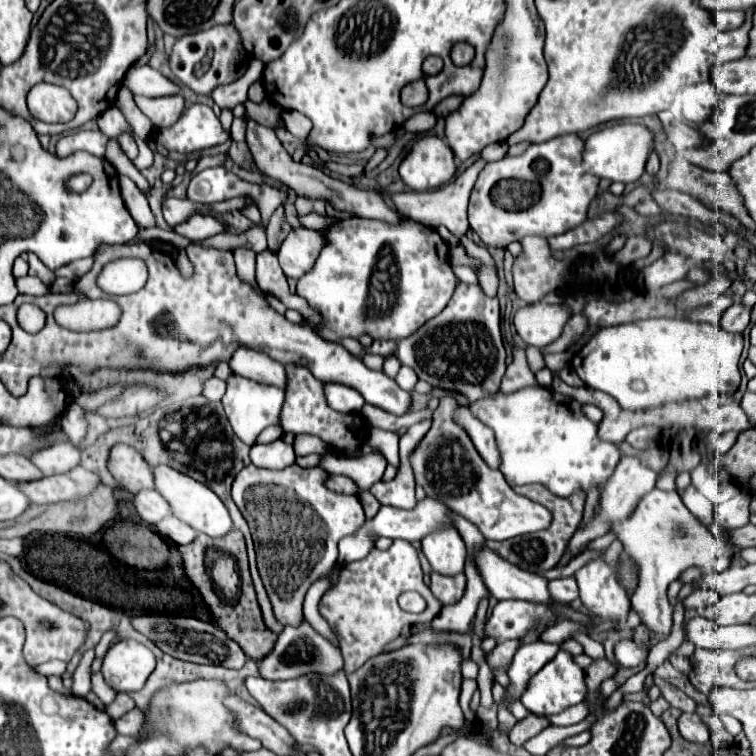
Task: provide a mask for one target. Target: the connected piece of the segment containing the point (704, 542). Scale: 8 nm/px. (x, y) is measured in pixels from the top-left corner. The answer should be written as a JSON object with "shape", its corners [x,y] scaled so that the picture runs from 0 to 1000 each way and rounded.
{"shape":[[[864,646],[845,661],[832,685],[808,693],[808,704],[843,746],[845,770],[835,791],[837,807],[848,812],[848,823],[853,828],[880,841],[890,828],[890,803],[882,794],[882,775],[914,749],[922,749],[933,757],[956,757],[980,738],[980,725],[970,722],[962,706],[946,709],[935,693],[925,690],[903,669],[896,651]]]}

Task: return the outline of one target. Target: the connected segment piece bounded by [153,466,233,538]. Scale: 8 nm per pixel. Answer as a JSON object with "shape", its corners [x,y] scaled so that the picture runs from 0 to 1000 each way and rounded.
{"shape":[[[208,616],[202,619],[205,627],[205,646],[208,651],[226,667],[229,680],[242,688],[245,693],[250,693],[253,698],[258,698],[266,706],[282,709],[282,712],[292,712],[298,706],[303,706],[308,701],[308,690],[303,683],[303,675],[298,672],[298,667],[287,659],[287,653],[282,648],[276,648],[271,640],[255,635],[253,630],[245,630],[224,616]]]}

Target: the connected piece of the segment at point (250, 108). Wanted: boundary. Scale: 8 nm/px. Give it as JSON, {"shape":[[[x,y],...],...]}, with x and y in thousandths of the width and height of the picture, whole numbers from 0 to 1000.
{"shape":[[[324,135],[321,138],[324,140],[324,156],[329,156],[329,159],[337,159],[337,161],[343,161],[343,164],[348,164],[348,167],[356,167],[356,169],[364,169],[364,167],[369,167],[369,164],[374,164],[372,161],[372,143],[366,143],[366,146],[358,146],[361,143],[361,138],[335,138],[335,135]]]}

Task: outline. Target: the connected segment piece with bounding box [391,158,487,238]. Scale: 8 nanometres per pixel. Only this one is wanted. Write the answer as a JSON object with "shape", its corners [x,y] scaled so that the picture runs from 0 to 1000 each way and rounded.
{"shape":[[[634,209],[615,228],[610,228],[602,241],[597,241],[597,243],[591,243],[586,249],[578,249],[578,251],[570,251],[570,254],[522,254],[522,257],[517,257],[517,265],[520,265],[522,275],[528,278],[528,283],[533,288],[549,291],[549,294],[562,296],[562,299],[570,299],[570,302],[578,302],[578,299],[586,296],[604,315],[610,315],[620,304],[620,296],[618,296],[618,267],[620,267],[620,257],[626,251],[626,243],[628,243],[634,228],[642,222],[642,217],[644,214],[639,209]]]}

